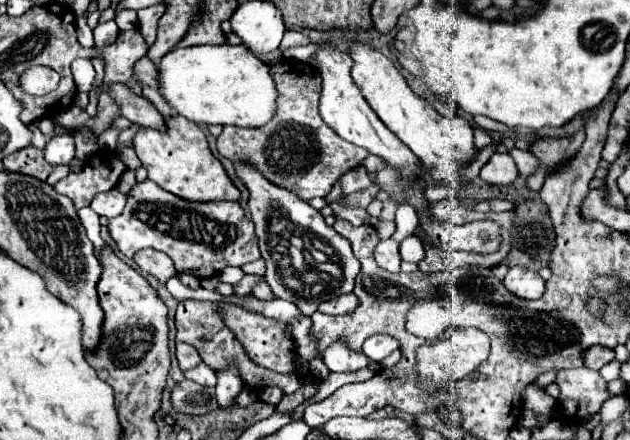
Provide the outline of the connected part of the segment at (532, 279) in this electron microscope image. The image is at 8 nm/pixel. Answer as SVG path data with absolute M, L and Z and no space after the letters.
M524 266L510 268L504 278L504 286L508 286L508 290L512 294L518 294L520 298L540 298L540 294L544 292L544 280L540 278L540 274L526 270Z

